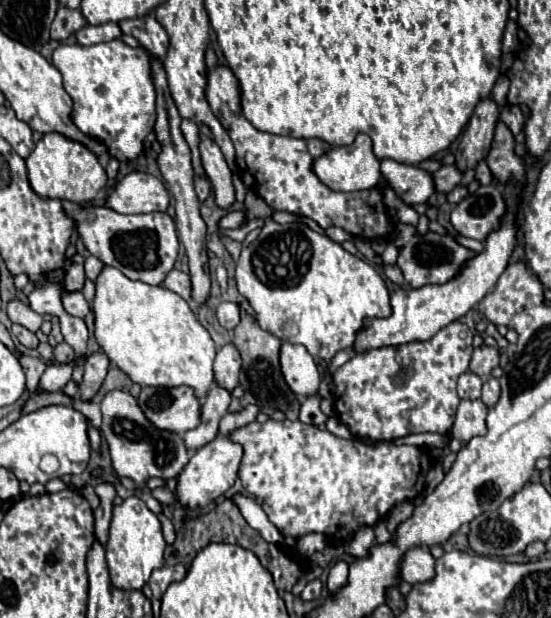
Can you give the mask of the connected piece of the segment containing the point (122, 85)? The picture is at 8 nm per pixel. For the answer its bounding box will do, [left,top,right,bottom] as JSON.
[53,39,155,161]

